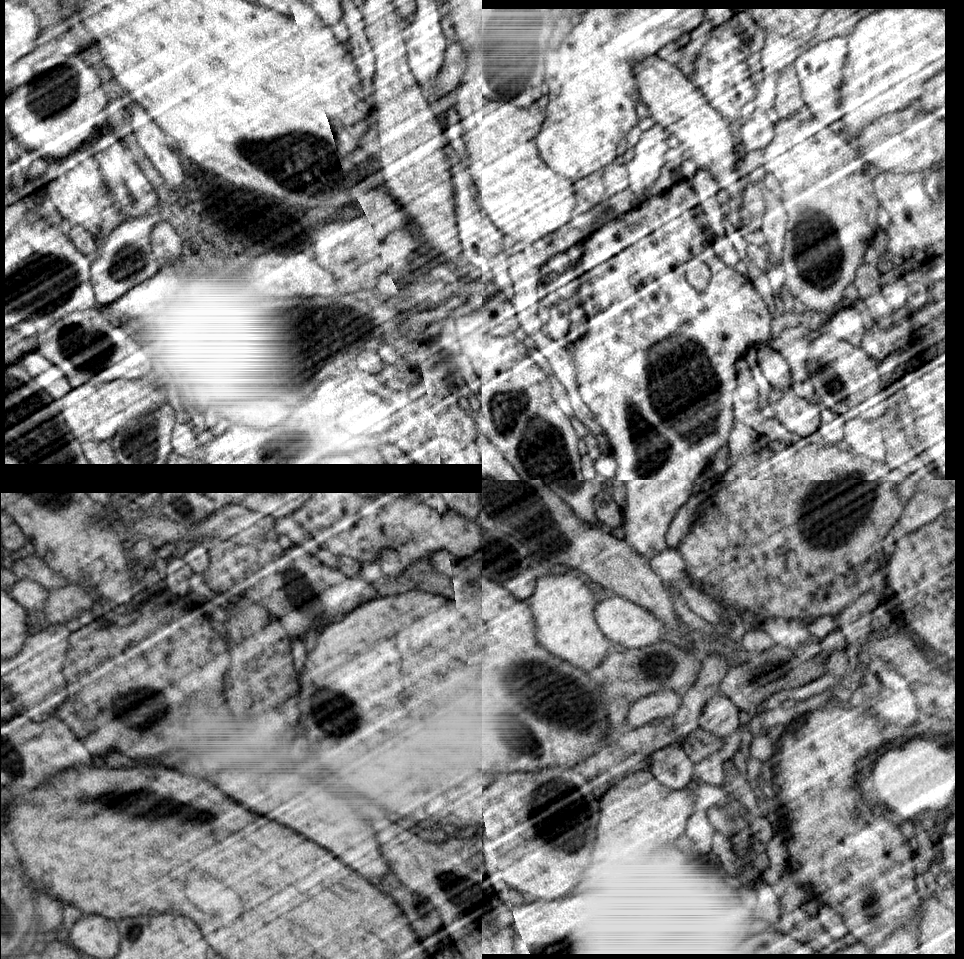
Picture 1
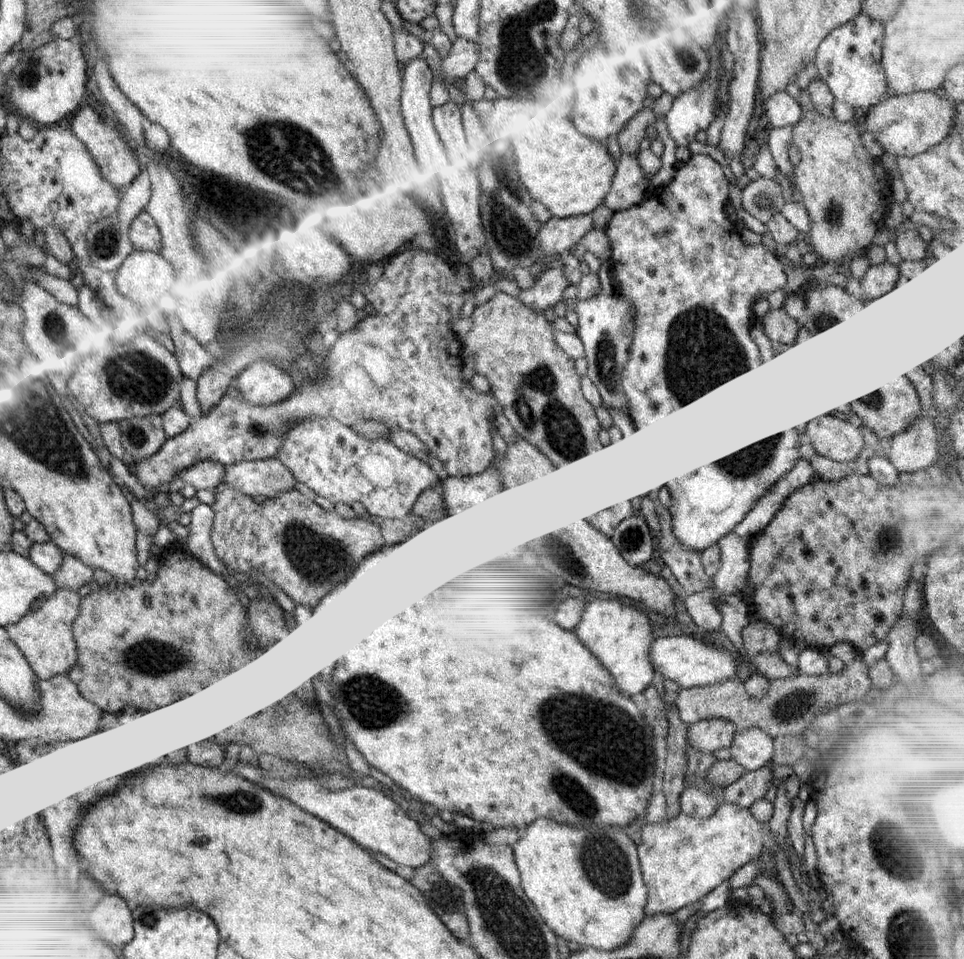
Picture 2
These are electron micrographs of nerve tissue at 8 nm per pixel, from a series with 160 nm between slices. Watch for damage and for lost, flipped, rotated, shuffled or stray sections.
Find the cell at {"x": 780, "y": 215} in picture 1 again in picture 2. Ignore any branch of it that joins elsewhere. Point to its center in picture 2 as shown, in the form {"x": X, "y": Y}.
{"x": 779, "y": 140}

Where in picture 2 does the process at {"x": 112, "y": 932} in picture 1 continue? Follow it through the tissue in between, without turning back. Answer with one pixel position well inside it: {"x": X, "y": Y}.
{"x": 112, "y": 919}

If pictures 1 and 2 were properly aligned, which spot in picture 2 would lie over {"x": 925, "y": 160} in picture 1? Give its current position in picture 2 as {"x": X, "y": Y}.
{"x": 945, "y": 136}

